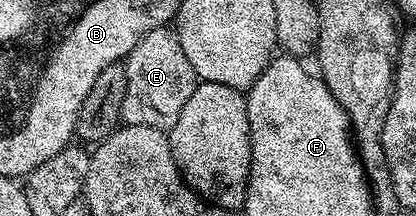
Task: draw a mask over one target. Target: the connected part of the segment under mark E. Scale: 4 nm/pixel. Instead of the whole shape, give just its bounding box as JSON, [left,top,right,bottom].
[121,26,199,132]

